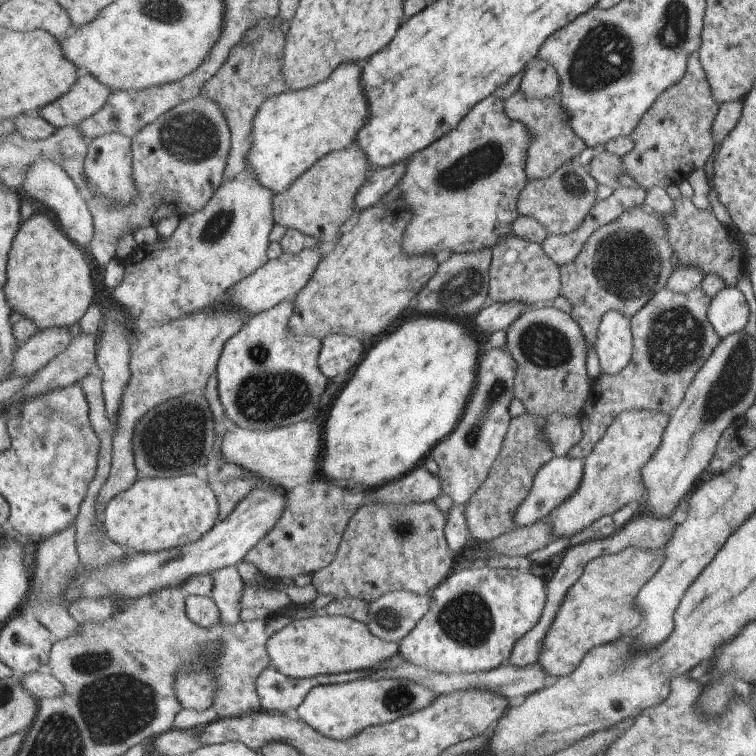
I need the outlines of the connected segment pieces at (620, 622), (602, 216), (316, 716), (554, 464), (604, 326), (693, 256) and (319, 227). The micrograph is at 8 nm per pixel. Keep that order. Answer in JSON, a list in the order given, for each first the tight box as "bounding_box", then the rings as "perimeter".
[{"bounding_box":[535,548,661,680],"perimeter":[[[625,548],[611,556],[601,556],[583,566],[577,580],[565,590],[557,610],[553,612],[551,624],[543,634],[543,648],[535,664],[543,668],[549,680],[565,678],[579,668],[581,660],[599,646],[615,640],[629,638],[633,628],[637,630],[639,614],[631,610],[637,590],[657,572],[661,558],[657,552],[645,552],[637,548]]]},{"bounding_box":[543,54,719,268],"perimeter":[[[693,54],[687,60],[687,72],[685,72],[683,82],[673,86],[671,90],[663,92],[655,100],[655,104],[645,112],[645,118],[641,118],[637,128],[631,132],[631,140],[633,140],[635,148],[623,156],[623,166],[627,172],[631,172],[629,176],[635,182],[639,182],[639,186],[637,188],[617,188],[605,200],[595,202],[591,206],[591,212],[587,212],[587,216],[583,216],[583,220],[579,222],[579,228],[575,228],[573,232],[565,232],[565,234],[551,234],[543,242],[543,254],[557,268],[569,266],[571,262],[575,262],[583,244],[589,240],[591,234],[595,234],[595,230],[599,226],[611,224],[623,210],[627,210],[631,206],[643,206],[643,194],[645,194],[643,188],[675,186],[681,180],[687,180],[691,170],[703,170],[703,166],[715,152],[713,150],[715,146],[709,136],[709,126],[711,126],[711,120],[713,120],[717,108],[719,106],[709,96],[709,86],[707,86],[703,70],[699,66],[699,56]]]},{"bounding_box":[297,676,443,740],"perimeter":[[[385,676],[385,678],[365,678],[355,680],[347,684],[335,684],[335,686],[321,686],[315,688],[305,704],[297,710],[297,714],[317,728],[321,734],[337,740],[345,740],[353,736],[355,732],[361,732],[363,728],[375,728],[385,726],[391,722],[397,722],[405,716],[417,714],[429,706],[433,706],[443,694],[421,686],[409,678],[397,678],[397,676]]]},{"bounding_box":[513,456,583,528],"perimeter":[[[555,456],[551,460],[547,460],[535,478],[533,490],[529,492],[529,496],[521,502],[521,506],[515,510],[513,514],[513,526],[515,528],[527,528],[533,524],[543,522],[543,516],[547,516],[547,512],[551,512],[557,504],[561,504],[579,484],[579,478],[583,476],[583,460],[571,458],[571,456]]]},{"bounding_box":[595,312,631,376],"perimeter":[[[607,312],[603,322],[599,324],[595,354],[597,354],[599,372],[603,376],[619,374],[631,360],[629,320],[625,320],[617,312]]]},{"bounding_box":[663,198,747,288],"perimeter":[[[677,198],[673,202],[675,212],[673,216],[663,216],[663,220],[667,222],[667,236],[669,242],[673,246],[673,254],[677,264],[681,266],[697,266],[703,274],[717,274],[723,278],[723,282],[727,284],[727,288],[731,288],[735,274],[739,276],[739,272],[747,270],[747,256],[745,250],[733,248],[731,240],[735,234],[729,234],[711,214],[711,210],[699,212],[693,208],[691,198]]]},{"bounding_box":[275,146,371,250],"perimeter":[[[359,146],[349,150],[337,150],[323,160],[317,160],[289,190],[285,196],[275,198],[275,222],[285,230],[299,230],[313,244],[325,244],[327,250],[335,246],[341,234],[349,228],[349,218],[353,220],[353,198],[363,188],[367,174],[371,172],[367,156]]]}]

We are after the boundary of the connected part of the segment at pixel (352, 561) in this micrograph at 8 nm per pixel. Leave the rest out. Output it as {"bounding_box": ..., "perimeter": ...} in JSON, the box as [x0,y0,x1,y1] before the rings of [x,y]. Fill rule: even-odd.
{"bounding_box":[313,500,455,604],"perimeter":[[[437,500],[433,502],[367,502],[365,506],[355,512],[355,520],[347,526],[347,536],[343,544],[339,546],[339,552],[335,552],[335,560],[331,566],[319,570],[313,580],[313,592],[323,598],[333,600],[361,600],[365,604],[371,604],[373,600],[379,600],[387,592],[411,592],[417,596],[431,596],[433,590],[443,584],[453,574],[455,554],[451,554],[447,546],[447,522],[449,516],[443,514]]]}

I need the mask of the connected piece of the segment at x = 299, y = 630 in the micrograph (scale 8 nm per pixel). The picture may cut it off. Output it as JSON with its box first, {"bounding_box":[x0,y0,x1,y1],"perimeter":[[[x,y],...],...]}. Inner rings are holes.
{"bounding_box":[267,616,401,680],"perimeter":[[[305,616],[289,622],[285,628],[275,632],[267,640],[267,654],[271,666],[277,668],[283,676],[295,680],[307,680],[313,676],[339,674],[347,670],[361,670],[377,666],[383,660],[389,660],[393,654],[401,652],[399,642],[385,642],[369,632],[369,628],[349,616]]]}

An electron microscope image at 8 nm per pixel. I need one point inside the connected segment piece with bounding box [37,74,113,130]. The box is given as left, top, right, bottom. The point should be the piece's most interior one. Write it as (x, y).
(88, 96)

